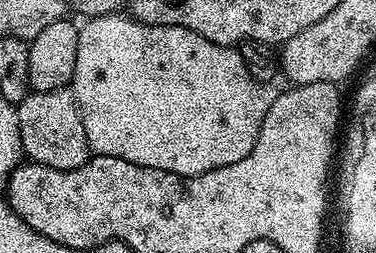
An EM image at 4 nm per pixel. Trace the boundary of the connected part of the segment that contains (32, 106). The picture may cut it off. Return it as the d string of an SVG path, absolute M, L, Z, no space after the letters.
M69 87L54 91L33 91L22 103L16 104L16 108L21 149L32 162L42 163L51 169L70 171L90 159L87 133L83 129L81 114Z

